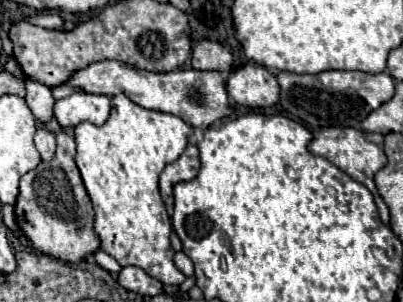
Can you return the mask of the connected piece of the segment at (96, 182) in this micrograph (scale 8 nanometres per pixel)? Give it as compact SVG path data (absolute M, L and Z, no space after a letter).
M126 95L112 97L112 113L110 113L110 119L102 127L96 127L92 123L80 123L74 129L76 151L78 151L76 165L82 173L86 191L96 211L94 227L102 241L102 251L112 255L122 267L126 265L142 267L150 277L158 279L160 283L170 283L170 285L184 283L186 275L178 271L178 267L174 265L174 249L170 245L172 223L166 215L166 207L158 191L158 175L168 163L176 161L184 153L190 131L192 127L186 125L180 117L162 113L162 111L144 109L136 105L134 101L130 101Z

